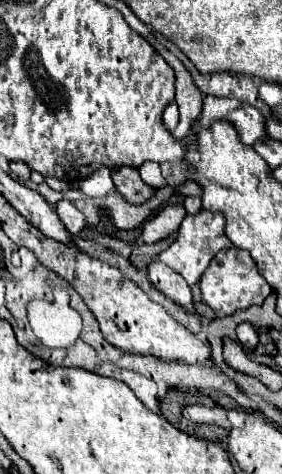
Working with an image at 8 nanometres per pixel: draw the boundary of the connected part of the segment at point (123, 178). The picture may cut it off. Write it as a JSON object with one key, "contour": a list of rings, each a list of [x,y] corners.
{"contour":[[[129,166],[115,168],[115,170],[111,172],[111,178],[113,178],[115,190],[117,190],[127,202],[141,204],[141,202],[145,202],[149,196],[153,196],[153,192],[151,192],[153,188],[147,186],[147,184],[141,180],[137,168],[129,168]]]}

